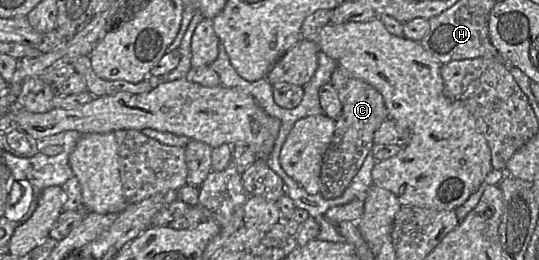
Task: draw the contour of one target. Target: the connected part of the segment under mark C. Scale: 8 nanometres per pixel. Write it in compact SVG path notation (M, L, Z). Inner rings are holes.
M340 67L332 73L330 83L337 91L342 111L336 119L334 135L322 161L320 193L327 199L341 196L360 170L374 144L374 133L389 118L380 92L363 80L351 76Z

